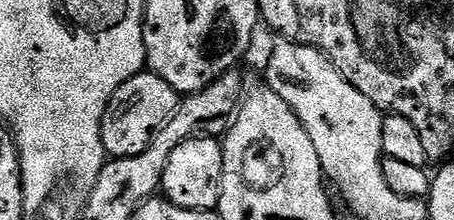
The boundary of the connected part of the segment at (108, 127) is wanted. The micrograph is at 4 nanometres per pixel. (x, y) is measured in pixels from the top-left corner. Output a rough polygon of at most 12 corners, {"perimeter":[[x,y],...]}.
{"perimeter":[[154,72],[112,94],[102,119],[107,157],[144,154],[180,94]]}

